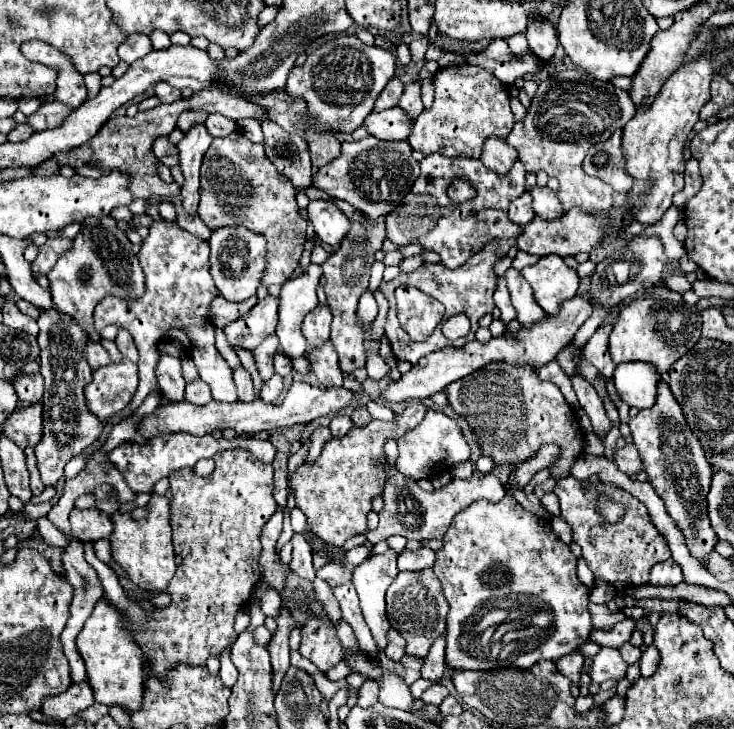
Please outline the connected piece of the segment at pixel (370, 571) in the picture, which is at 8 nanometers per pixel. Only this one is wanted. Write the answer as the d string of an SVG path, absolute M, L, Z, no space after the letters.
M389 548L384 555L372 555L352 571L352 583L360 597L362 615L378 649L386 647L386 631L390 629L384 593L399 573L397 558L396 551Z

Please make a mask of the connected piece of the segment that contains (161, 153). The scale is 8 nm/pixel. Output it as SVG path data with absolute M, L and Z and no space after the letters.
M160 137L152 145L154 155L164 163L164 165L180 165L180 155L178 155L178 145L170 143L168 137Z

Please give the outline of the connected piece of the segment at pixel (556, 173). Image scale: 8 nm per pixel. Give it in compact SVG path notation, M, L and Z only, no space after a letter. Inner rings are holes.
M564 69L538 85L524 121L514 123L506 141L516 147L526 171L536 173L544 169L560 181L560 203L564 211L580 207L588 213L600 213L612 207L614 191L602 179L584 173L582 161L592 145L606 141L614 131L622 129L634 113L636 107L626 89L592 79L580 69Z

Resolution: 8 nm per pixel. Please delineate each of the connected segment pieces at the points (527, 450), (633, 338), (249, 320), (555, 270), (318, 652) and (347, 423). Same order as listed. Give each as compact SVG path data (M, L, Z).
M494 361L468 377L450 383L444 393L450 407L468 421L478 439L480 453L488 455L496 467L508 465L514 469L516 465L532 459L542 445L554 443L560 447L560 455L548 469L552 479L558 481L570 475L572 465L584 451L584 433L572 407L566 403L558 385L542 381L530 365Z
M662 285L662 297L646 295L636 297L630 303L622 305L614 329L610 333L610 357L612 361L624 363L624 361L644 361L652 363L654 369L668 379L668 369L674 361L678 361L682 355L686 355L696 341L702 335L702 317L694 307L688 307L682 301L680 293L670 291Z
M268 295L266 299L260 299L246 315L228 323L224 327L224 333L230 345L256 349L262 343L264 335L274 333L276 319L278 319L278 305L280 305L280 299Z
M548 255L536 265L524 267L522 275L532 285L536 303L548 315L558 315L560 305L566 299L572 299L580 285L578 273L568 267L560 255Z
M314 619L308 623L308 627L302 629L300 653L324 673L342 661L340 643L332 631L332 625L320 623L320 619Z
M344 413L334 415L332 421L330 421L330 431L332 431L334 437L344 437L352 427L354 427L352 419L348 415L344 415Z

